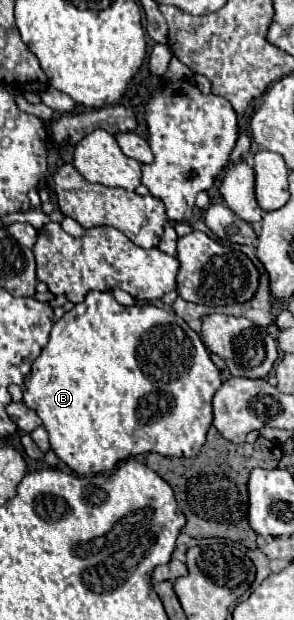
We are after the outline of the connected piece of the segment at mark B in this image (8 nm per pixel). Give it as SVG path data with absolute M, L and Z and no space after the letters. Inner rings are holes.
M89 291L85 295L83 303L77 303L71 311L67 311L51 329L49 343L41 351L41 355L35 359L31 373L25 377L23 383L23 403L33 409L41 421L43 427L49 433L51 449L55 455L75 473L79 475L95 475L95 473L107 473L111 471L119 461L141 455L141 453L159 453L163 457L195 457L199 455L201 447L205 445L205 435L213 423L213 411L211 411L211 399L215 391L221 385L221 373L211 361L205 345L201 343L199 333L195 333L189 325L185 325L175 313L169 313L165 309L159 309L155 305L131 305L123 307L119 305L111 293L103 291Z

